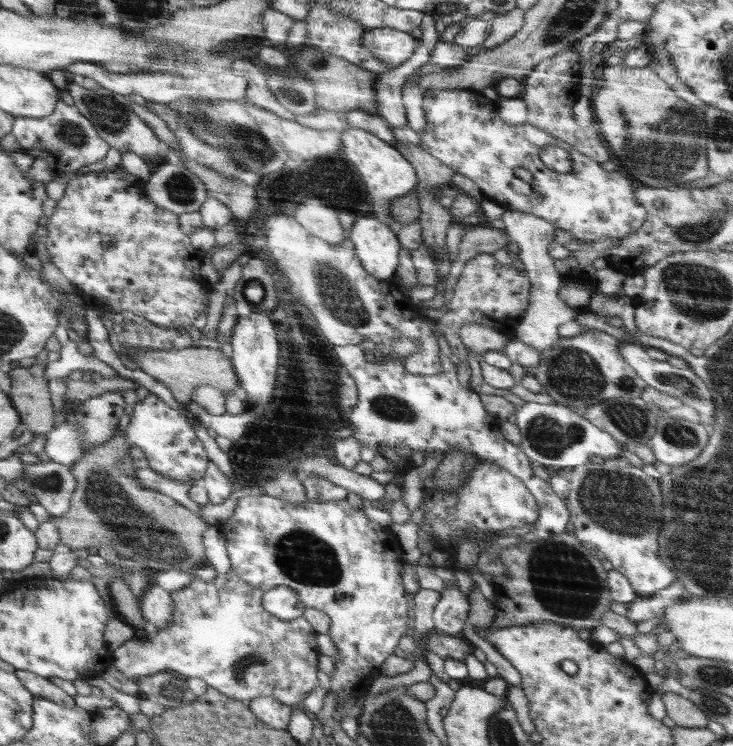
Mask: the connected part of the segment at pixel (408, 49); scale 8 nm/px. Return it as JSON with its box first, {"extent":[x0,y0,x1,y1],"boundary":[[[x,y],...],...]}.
{"extent":[363,28,418,68],"boundary":[[[393,28],[369,29],[363,34],[363,46],[391,68],[405,63],[413,55],[417,45],[418,40],[410,33]]]}

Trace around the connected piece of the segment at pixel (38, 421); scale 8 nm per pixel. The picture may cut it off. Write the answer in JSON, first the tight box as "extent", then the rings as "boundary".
{"extent":[8,361,56,434],"boundary":[[[37,361],[30,368],[17,367],[8,371],[11,380],[9,395],[19,409],[24,427],[34,434],[48,434],[56,415],[50,401],[48,380],[44,376],[48,362]]]}

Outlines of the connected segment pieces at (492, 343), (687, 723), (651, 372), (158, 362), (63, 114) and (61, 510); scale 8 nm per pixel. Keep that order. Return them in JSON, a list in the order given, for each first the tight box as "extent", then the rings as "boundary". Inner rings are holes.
[{"extent":[458,322,511,355],"boundary":[[[464,322],[458,334],[472,355],[482,355],[488,350],[503,350],[511,340],[510,336],[500,334],[494,328],[476,322]]]},{"extent":[661,691,709,727],"boundary":[[[668,691],[661,696],[668,718],[678,727],[707,727],[709,718],[690,700]]]},{"extent":[620,341,716,429],"boundary":[[[622,341],[620,343],[620,356],[636,371],[636,374],[644,380],[647,386],[651,386],[668,396],[676,397],[678,400],[682,401],[684,405],[695,408],[696,414],[700,416],[700,423],[707,429],[711,429],[712,424],[714,424],[714,412],[716,412],[716,409],[714,408],[711,391],[706,388],[702,379],[690,368],[682,370],[682,368],[675,368],[667,361],[660,362],[660,360],[650,358],[646,350],[647,348],[640,346],[639,342],[632,343]]]},{"extent":[120,346,241,406],"boundary":[[[214,346],[208,348],[189,347],[176,351],[138,351],[136,349],[124,351],[124,349],[121,349],[120,356],[131,364],[137,365],[137,369],[143,370],[146,374],[150,374],[150,376],[162,382],[166,388],[171,390],[174,398],[184,406],[189,406],[192,391],[201,384],[218,384],[224,395],[229,392],[241,390],[237,374],[234,368],[232,368],[231,360],[228,360],[228,356],[224,356],[224,354]]]},{"extent":[11,98,110,183],"boundary":[[[61,98],[51,115],[42,118],[15,117],[11,133],[18,140],[24,153],[35,159],[46,160],[50,179],[63,180],[67,183],[84,166],[102,160],[110,147],[97,134],[92,121],[88,120],[76,105],[68,105]]]},{"extent":[11,460,77,518],"boundary":[[[40,460],[35,464],[24,465],[20,478],[11,482],[24,496],[34,496],[53,518],[65,515],[71,505],[71,496],[75,491],[77,480],[72,476],[71,467],[50,460]]]}]

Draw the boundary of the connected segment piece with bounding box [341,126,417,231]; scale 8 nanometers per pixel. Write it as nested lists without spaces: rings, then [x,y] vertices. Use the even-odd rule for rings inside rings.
[[[349,126],[346,130],[343,130],[341,132],[341,146],[345,158],[357,168],[367,186],[367,193],[372,203],[375,217],[381,223],[387,224],[397,231],[400,226],[389,215],[389,206],[392,199],[404,196],[412,189],[415,189],[417,185],[415,168],[393,145],[384,142],[371,132],[366,132],[360,127]]]

